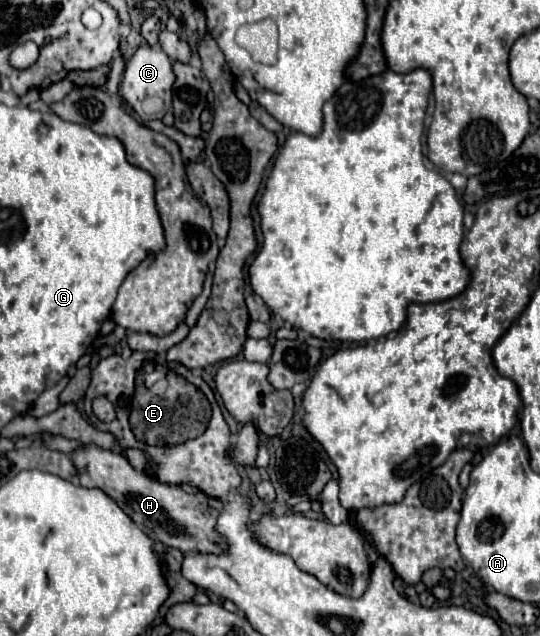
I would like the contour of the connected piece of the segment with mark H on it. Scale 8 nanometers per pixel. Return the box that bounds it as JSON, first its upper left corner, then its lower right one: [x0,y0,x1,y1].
[71,444,225,554]

